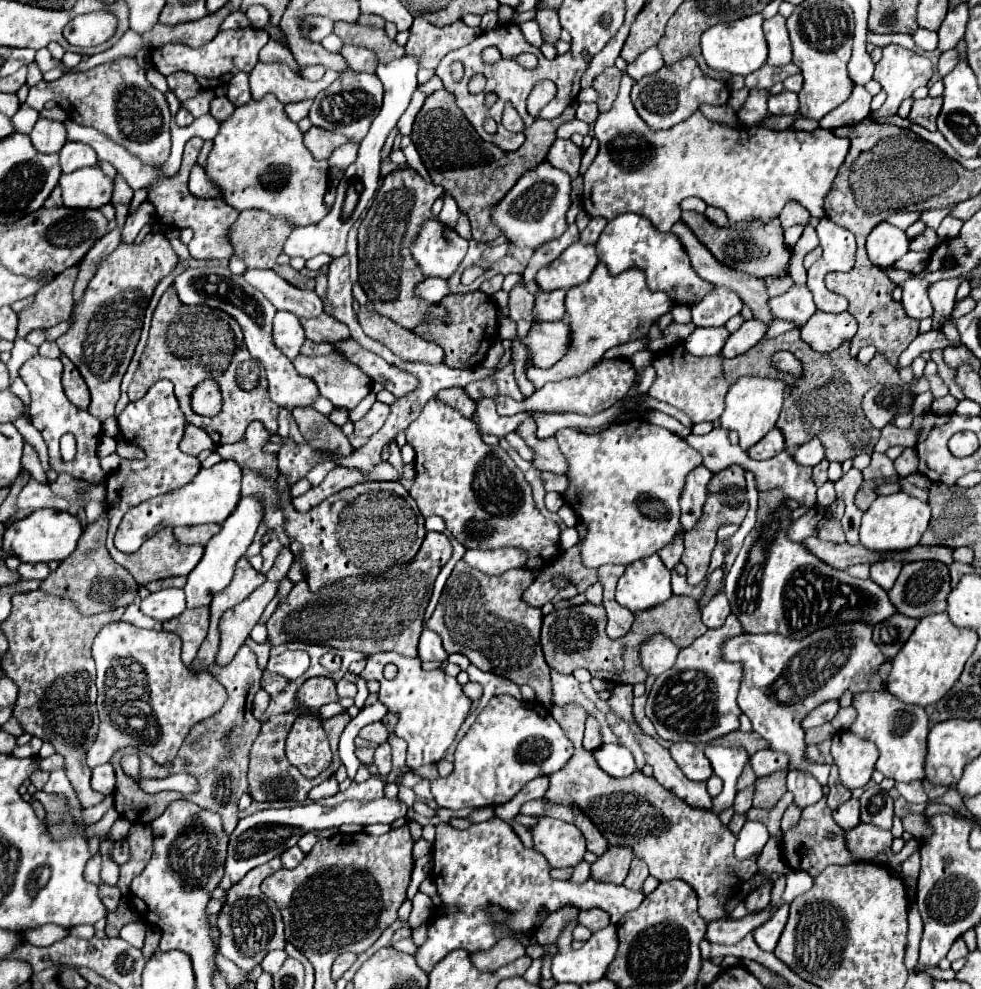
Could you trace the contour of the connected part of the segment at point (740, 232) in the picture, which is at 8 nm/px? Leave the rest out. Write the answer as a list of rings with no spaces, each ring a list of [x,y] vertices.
[[[683,211],[681,221],[695,233],[695,237],[713,253],[713,257],[729,267],[735,267],[739,271],[751,273],[755,277],[767,279],[769,275],[785,275],[789,267],[791,251],[783,245],[783,229],[779,225],[779,219],[773,219],[769,225],[757,225],[755,223],[741,223],[733,229],[721,229],[707,221],[703,215],[693,211]]]

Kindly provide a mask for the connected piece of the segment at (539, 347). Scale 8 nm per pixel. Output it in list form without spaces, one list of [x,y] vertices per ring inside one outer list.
[[[541,321],[535,323],[529,335],[523,339],[533,355],[533,363],[537,367],[555,365],[567,351],[571,341],[571,325],[567,321]]]

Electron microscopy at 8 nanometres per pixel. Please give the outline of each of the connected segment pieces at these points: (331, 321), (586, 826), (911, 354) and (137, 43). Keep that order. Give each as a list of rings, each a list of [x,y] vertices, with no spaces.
[[[325,313],[313,319],[301,319],[301,327],[305,331],[305,337],[315,343],[341,341],[349,335],[349,329],[345,329],[345,325],[341,325],[335,317],[329,317]]]
[[[575,809],[575,817],[577,817],[575,825],[581,829],[581,833],[583,833],[585,839],[587,839],[587,851],[595,853],[597,857],[603,855],[605,849],[607,849],[607,839],[597,831],[597,827],[595,827],[579,809]]]
[[[929,331],[929,333],[921,333],[913,343],[909,343],[909,347],[901,353],[901,357],[899,357],[899,363],[897,363],[897,371],[899,369],[903,369],[903,367],[909,367],[911,363],[913,363],[913,359],[915,357],[919,357],[921,353],[925,353],[925,351],[935,351],[935,349],[945,349],[945,347],[949,347],[949,345],[953,345],[953,347],[959,347],[961,345],[961,341],[957,341],[957,343],[951,343],[941,331]]]
[[[129,29],[113,47],[82,60],[79,65],[71,68],[70,72],[80,73],[102,63],[115,61],[120,57],[134,57],[142,47],[141,36]]]

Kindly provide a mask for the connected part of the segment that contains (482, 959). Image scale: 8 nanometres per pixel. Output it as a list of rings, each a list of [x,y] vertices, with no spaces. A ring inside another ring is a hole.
[[[501,939],[489,953],[473,953],[471,961],[481,971],[495,971],[525,955],[525,947],[517,939]]]

